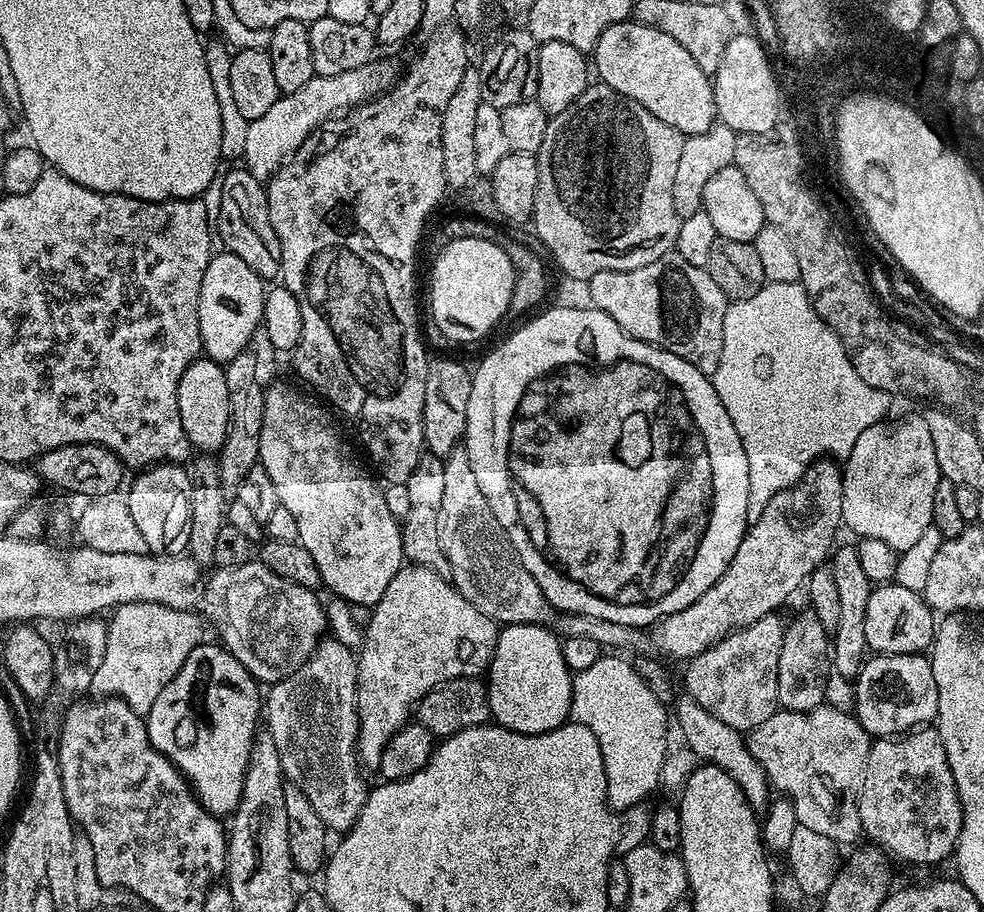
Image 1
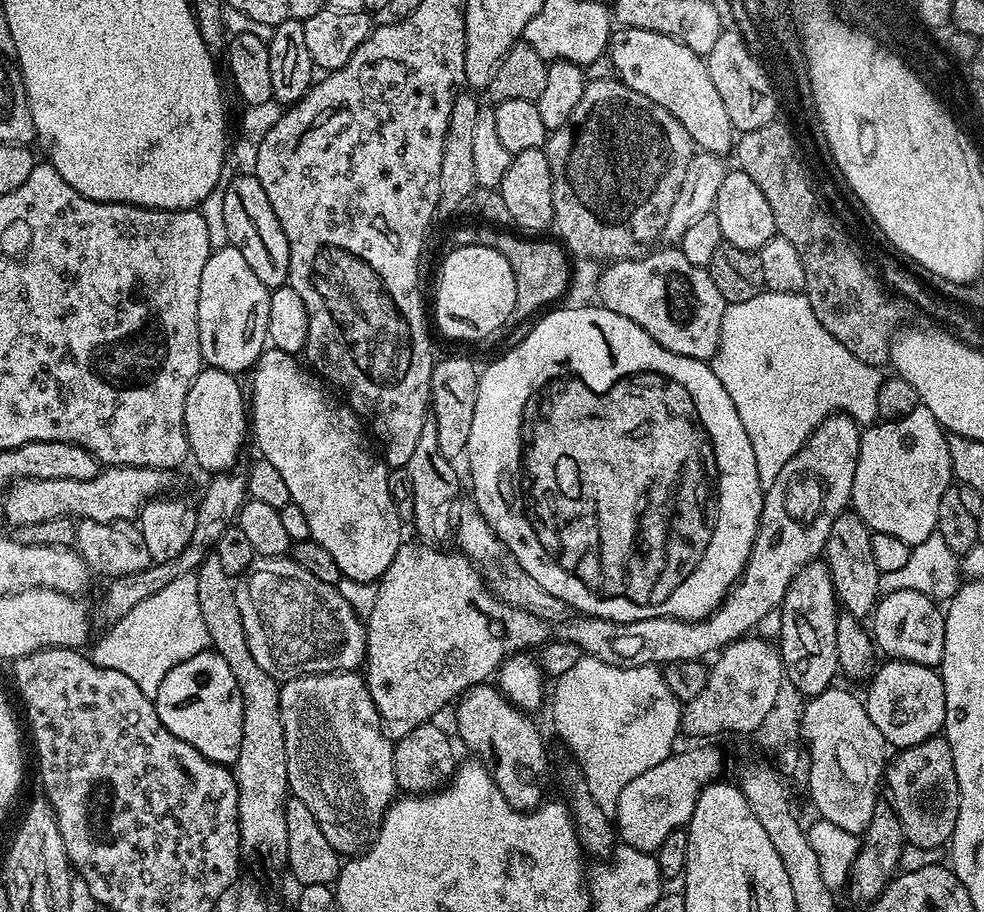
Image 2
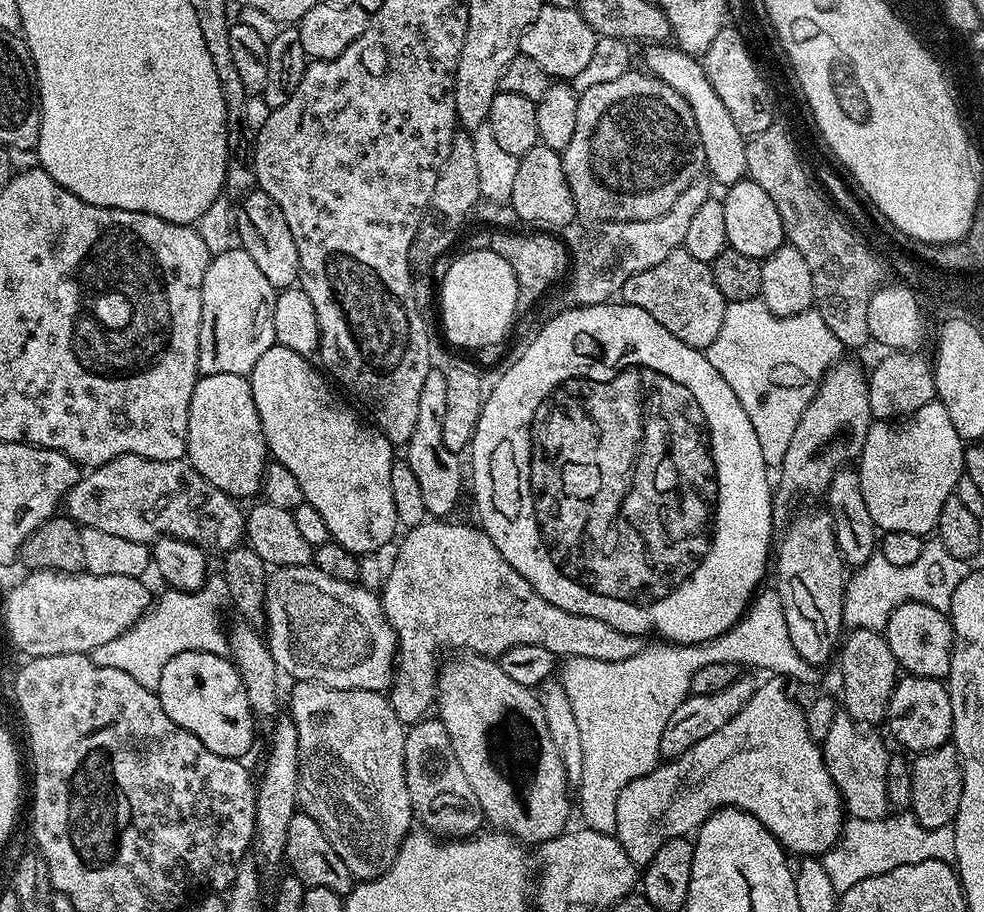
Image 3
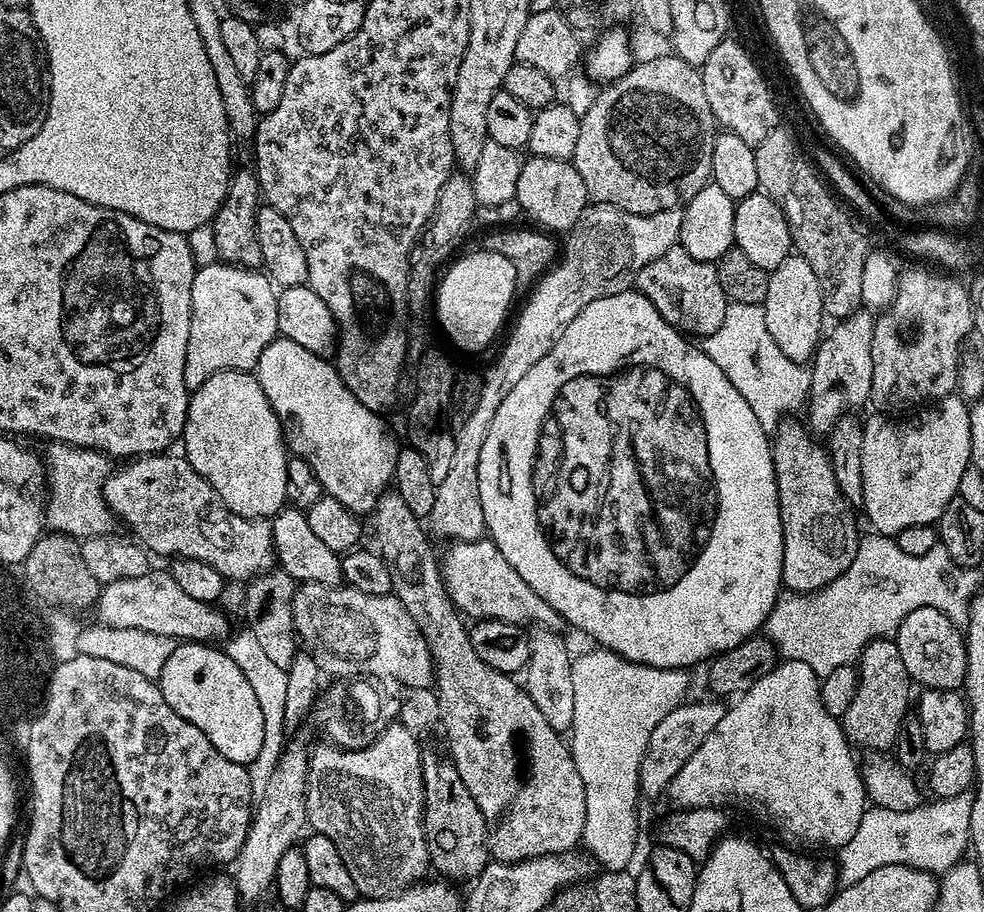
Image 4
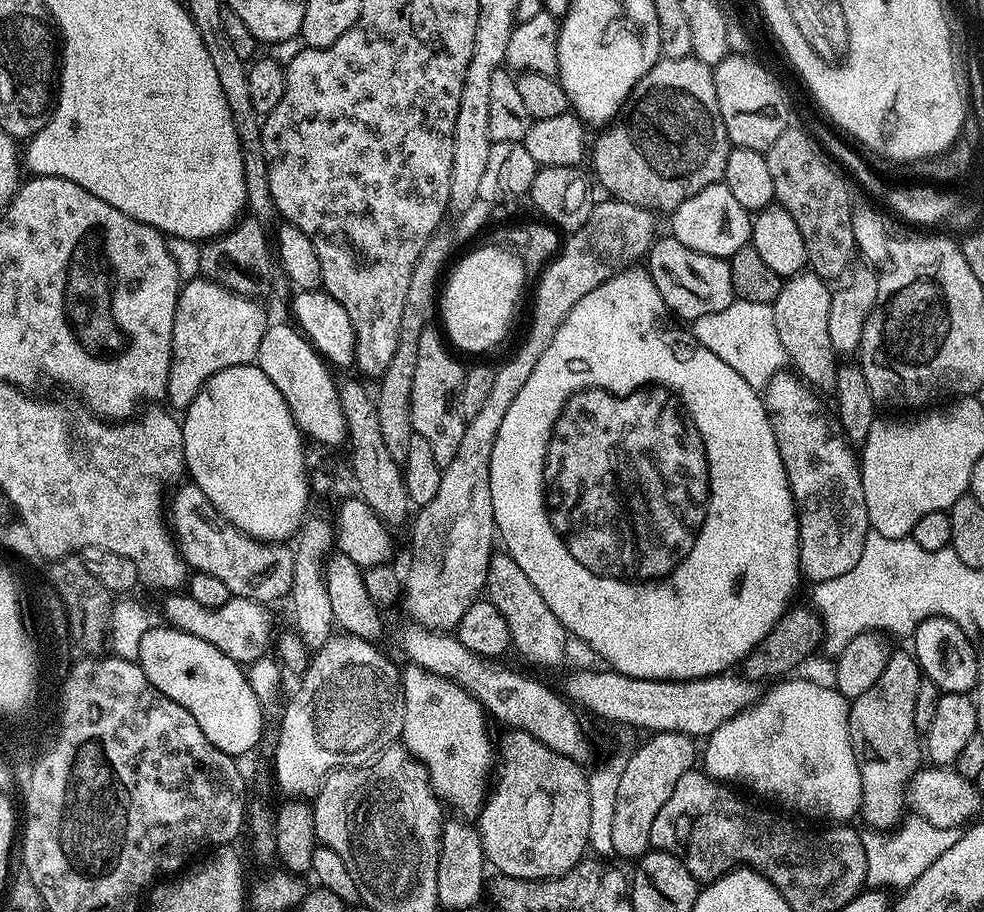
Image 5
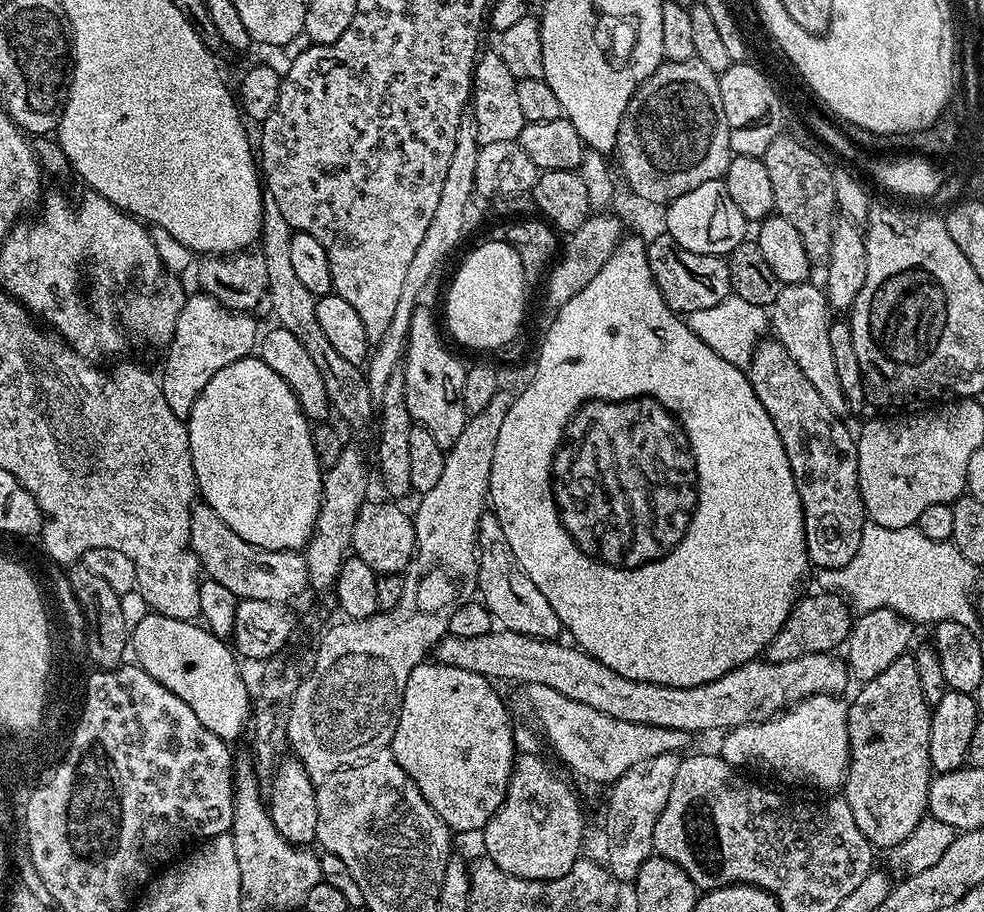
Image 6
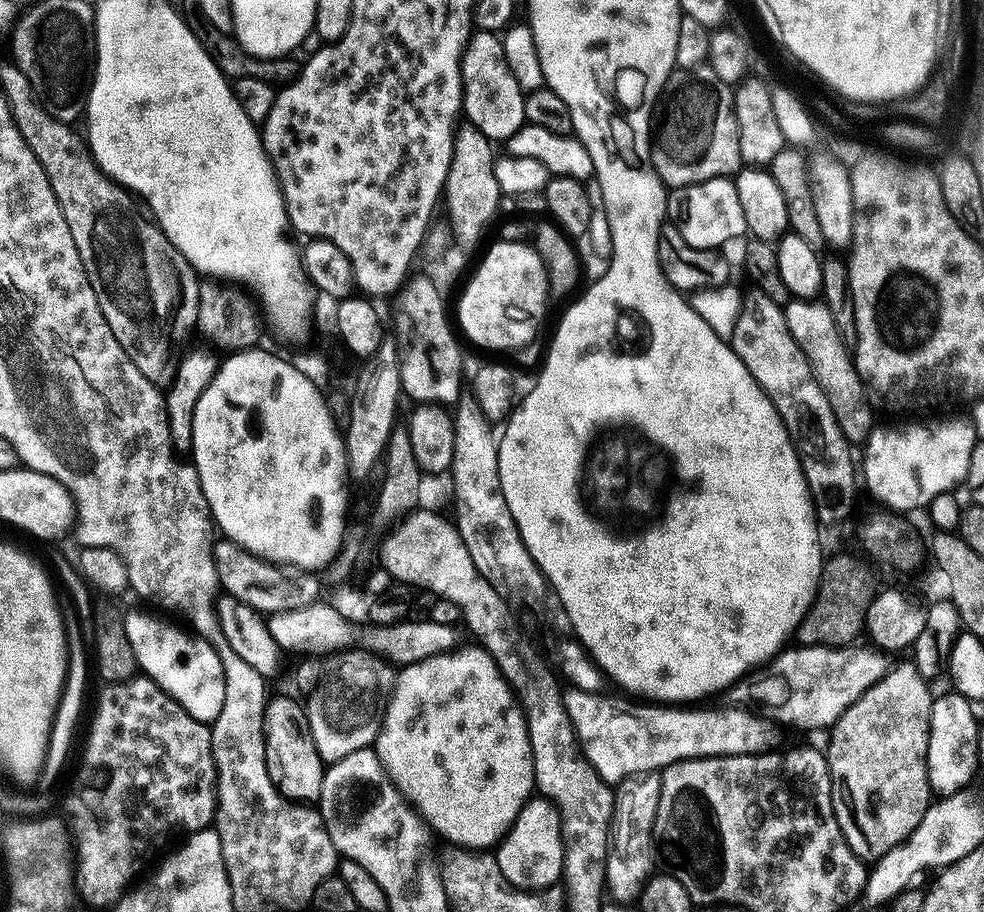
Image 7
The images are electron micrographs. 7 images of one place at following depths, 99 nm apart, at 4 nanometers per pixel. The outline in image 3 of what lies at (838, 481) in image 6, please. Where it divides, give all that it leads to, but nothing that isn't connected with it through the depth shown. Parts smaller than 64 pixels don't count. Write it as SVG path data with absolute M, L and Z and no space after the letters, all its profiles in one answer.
M820 510L820 512L804 512L801 516L793 515L791 519L787 521L786 527L788 529L784 532L784 541L779 544L774 552L774 568L776 564L776 584L774 584L774 591L782 598L782 606L784 607L784 621L786 622L786 630L790 630L790 642L794 642L794 650L800 655L801 661L808 666L821 666L828 659L833 659L834 653L837 651L838 643L842 638L842 631L845 627L844 622L844 585L846 583L846 565L844 559L840 556L838 550L838 542L836 541L836 535L834 534L834 526L832 525L832 515L826 510Z

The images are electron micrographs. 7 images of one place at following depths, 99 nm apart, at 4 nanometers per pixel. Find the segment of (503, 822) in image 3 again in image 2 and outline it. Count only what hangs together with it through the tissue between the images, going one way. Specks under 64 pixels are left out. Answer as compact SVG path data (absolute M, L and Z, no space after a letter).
M491 683L475 684L459 697L456 708L456 728L460 731L460 740L469 748L471 755L483 765L485 771L492 776L498 790L506 798L510 807L517 812L531 812L541 803L540 788L536 785L536 775L544 768L544 740L536 729L536 724L531 720L525 709L517 708L499 687Z

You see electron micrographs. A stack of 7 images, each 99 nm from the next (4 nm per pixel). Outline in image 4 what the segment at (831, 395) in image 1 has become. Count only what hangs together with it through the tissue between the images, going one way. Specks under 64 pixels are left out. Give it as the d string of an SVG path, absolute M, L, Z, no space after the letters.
M729 303L726 318L722 318L722 326L714 330L714 334L703 337L704 352L734 382L734 390L746 398L750 410L754 410L758 423L766 433L775 433L776 427L791 417L796 407L807 401L812 391L811 371L803 364L796 364L782 350L778 350L778 342L770 338L770 330L766 330L764 309L758 304Z

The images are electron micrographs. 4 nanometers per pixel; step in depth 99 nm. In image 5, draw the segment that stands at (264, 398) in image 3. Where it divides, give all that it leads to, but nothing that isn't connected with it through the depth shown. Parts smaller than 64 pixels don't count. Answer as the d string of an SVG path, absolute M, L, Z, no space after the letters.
M269 323L260 343L259 366L266 378L270 378L270 382L278 386L278 394L282 394L294 422L309 441L320 446L343 445L348 435L348 424L341 404L342 392L336 389L325 358L289 324Z

